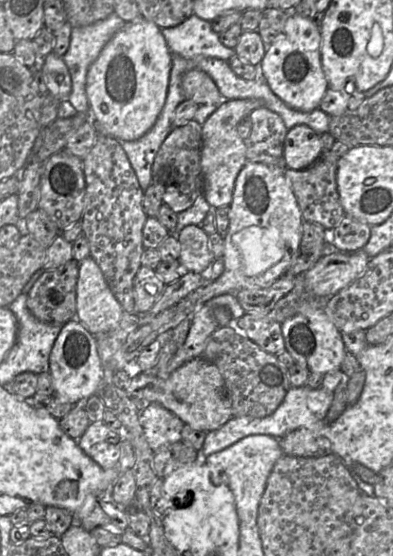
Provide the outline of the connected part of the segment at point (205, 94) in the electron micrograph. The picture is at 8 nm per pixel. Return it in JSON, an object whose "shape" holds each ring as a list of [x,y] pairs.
{"shape":[[[191,69],[182,78],[182,87],[186,99],[198,105],[220,105],[225,99],[214,80],[203,70]]]}

